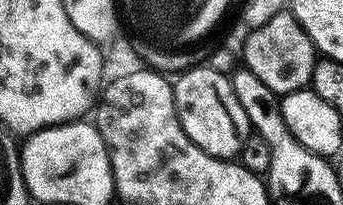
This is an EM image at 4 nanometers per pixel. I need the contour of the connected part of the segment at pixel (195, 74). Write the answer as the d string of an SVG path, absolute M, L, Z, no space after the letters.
M208 64L189 68L173 83L174 105L181 128L205 153L222 160L235 159L251 135L252 129L244 108L232 90L229 77Z

